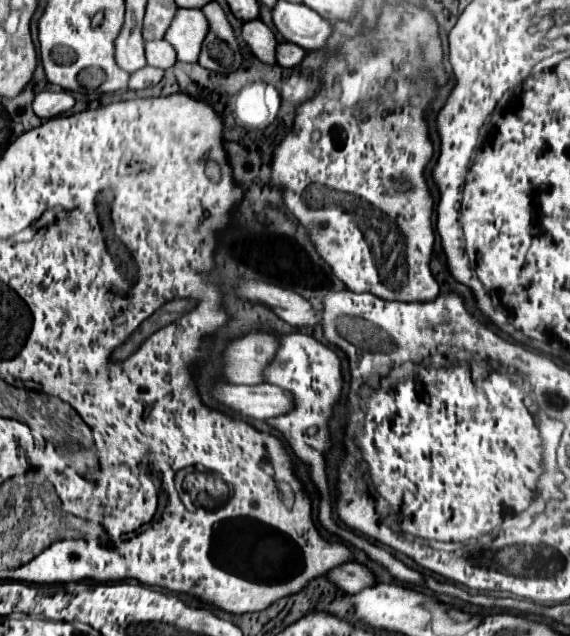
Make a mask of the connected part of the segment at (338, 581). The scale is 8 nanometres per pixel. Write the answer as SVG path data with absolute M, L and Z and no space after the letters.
M346 562L340 564L336 568L332 568L330 572L326 572L324 576L328 582L332 582L334 586L338 586L340 590L354 594L360 592L366 586L374 584L374 576L370 574L370 570L366 566L360 566L356 562Z

